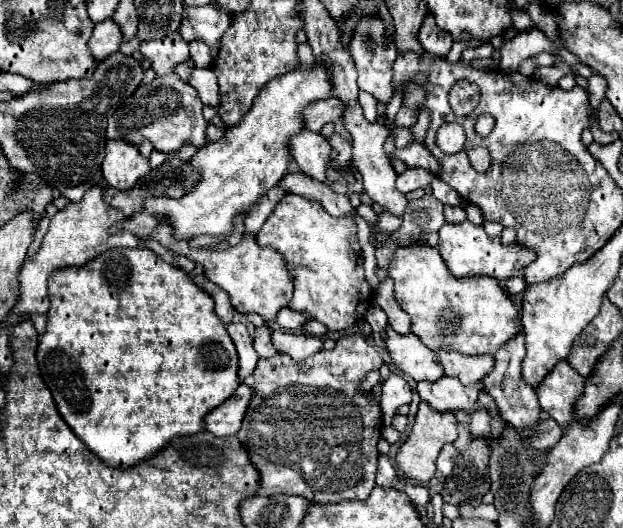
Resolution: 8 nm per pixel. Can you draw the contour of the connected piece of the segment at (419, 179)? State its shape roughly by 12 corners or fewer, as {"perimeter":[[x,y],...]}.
{"perimeter":[[408,168],[396,188],[404,194],[430,186],[434,174]]}

